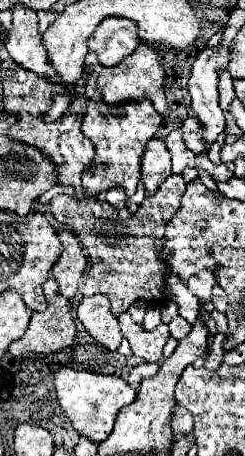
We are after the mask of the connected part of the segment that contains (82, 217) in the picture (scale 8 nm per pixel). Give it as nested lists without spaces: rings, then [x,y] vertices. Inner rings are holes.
[[[170,175],[156,191],[154,197],[146,197],[146,201],[140,205],[140,209],[136,213],[128,213],[126,209],[114,209],[108,201],[100,201],[94,197],[70,197],[70,195],[58,195],[50,201],[50,211],[54,213],[56,221],[66,223],[80,239],[88,259],[90,259],[90,271],[88,277],[84,281],[82,287],[82,295],[96,295],[102,293],[110,299],[112,303],[112,313],[118,317],[120,313],[124,313],[132,303],[144,301],[146,305],[156,305],[162,307],[168,301],[168,265],[158,257],[158,241],[162,239],[162,231],[160,227],[164,227],[170,219],[170,215],[176,213],[176,207],[180,203],[180,197],[184,193],[184,177],[178,175]]]

